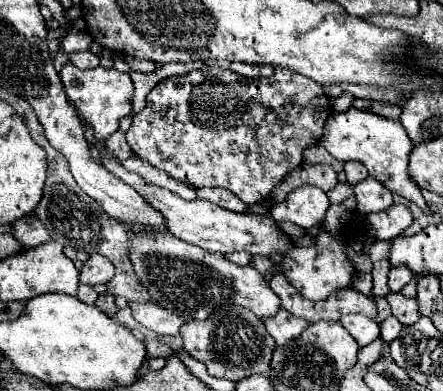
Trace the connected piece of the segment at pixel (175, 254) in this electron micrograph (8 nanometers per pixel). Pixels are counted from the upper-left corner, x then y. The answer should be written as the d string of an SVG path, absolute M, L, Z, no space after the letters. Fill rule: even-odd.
M160 229L140 233L128 231L128 235L128 257L132 257L132 267L140 281L144 281L152 301L166 311L180 315L184 321L206 319L212 309L224 303L246 307L258 317L272 317L280 309L280 299L272 293L264 275L260 275L252 265L234 265L220 253L180 241L172 233Z

